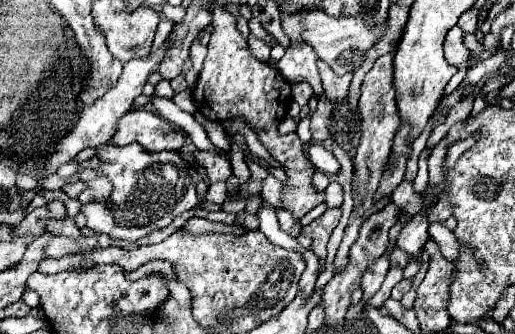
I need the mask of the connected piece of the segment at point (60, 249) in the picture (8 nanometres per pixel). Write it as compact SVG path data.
M61 235L59 239L55 237L53 243L49 243L49 245L45 247L45 255L53 257L53 259L59 259L59 257L63 257L63 255L67 255L67 253L93 251L95 245L97 245L97 239L95 239L95 237L87 237L85 241L73 241L73 239Z

